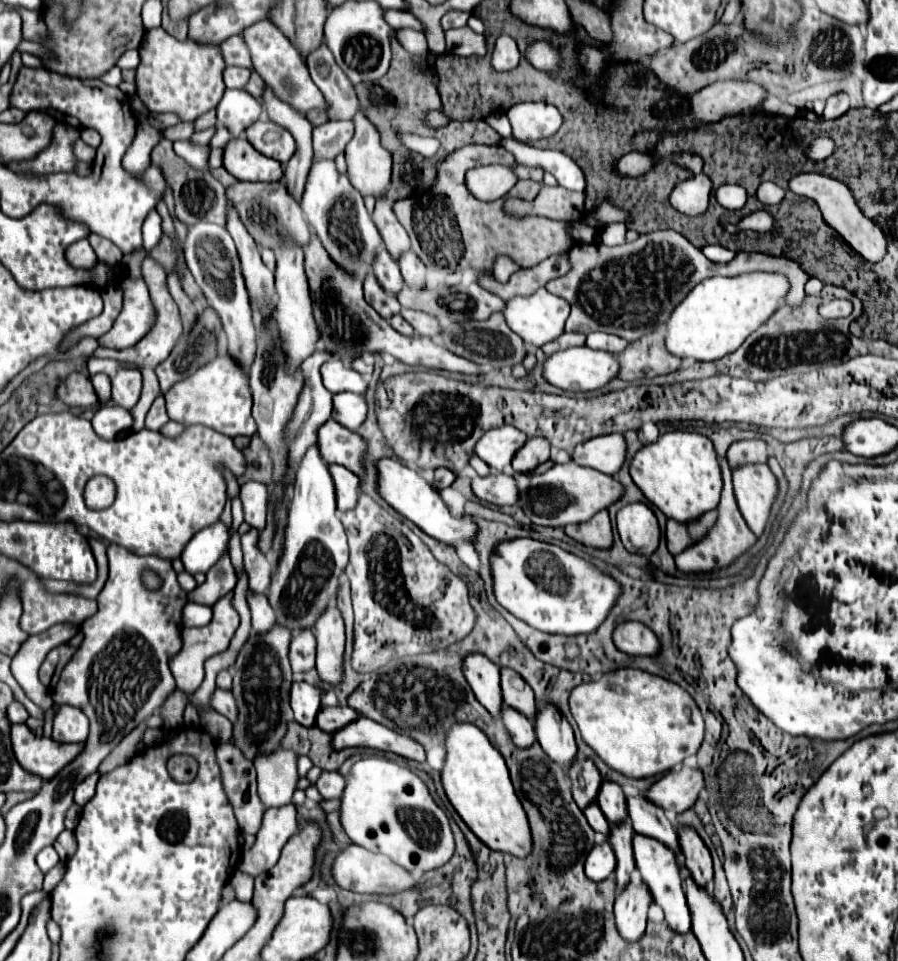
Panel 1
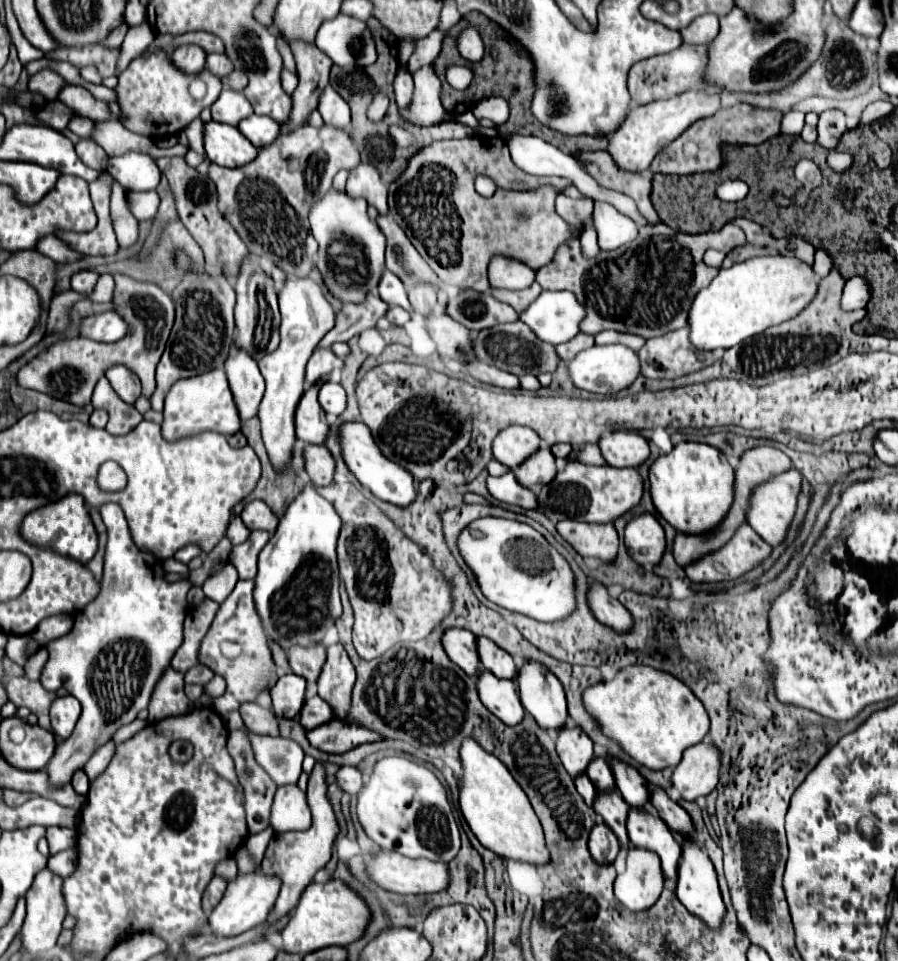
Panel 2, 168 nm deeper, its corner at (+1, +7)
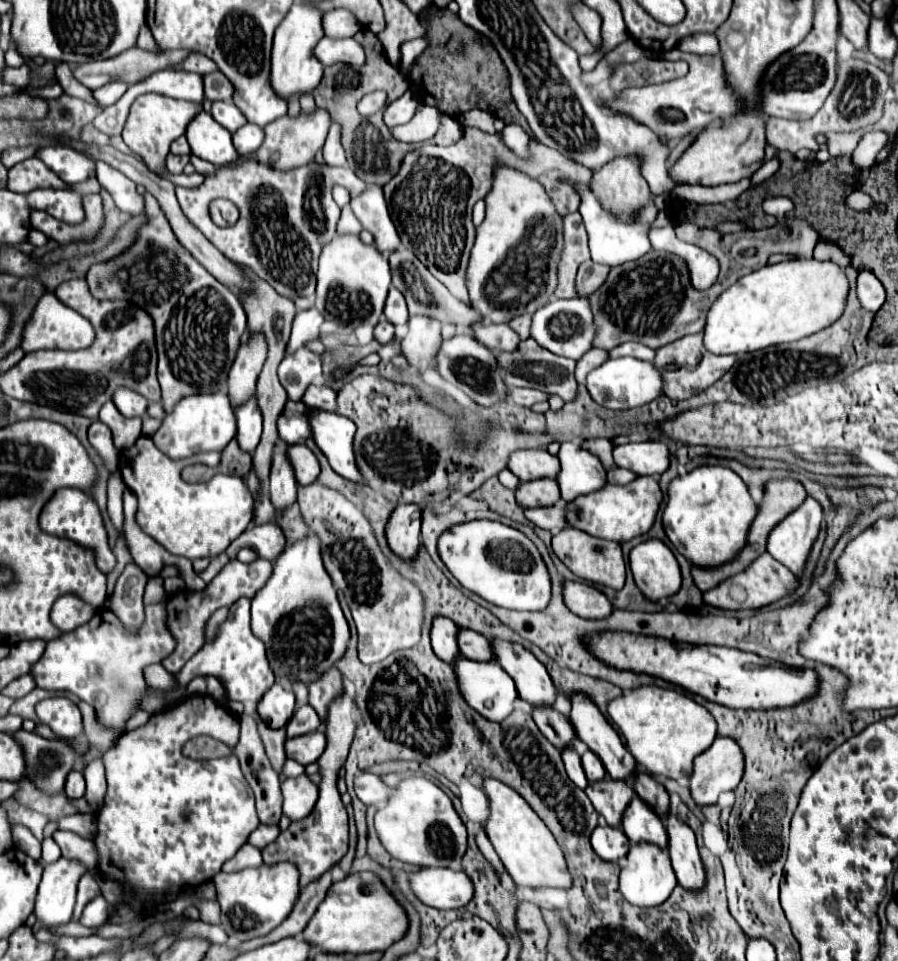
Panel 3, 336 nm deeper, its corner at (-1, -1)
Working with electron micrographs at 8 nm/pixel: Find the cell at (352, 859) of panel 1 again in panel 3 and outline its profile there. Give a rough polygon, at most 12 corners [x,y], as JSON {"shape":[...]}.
{"shape":[[426,867],[410,875],[416,897],[460,909],[474,897],[464,871]]}

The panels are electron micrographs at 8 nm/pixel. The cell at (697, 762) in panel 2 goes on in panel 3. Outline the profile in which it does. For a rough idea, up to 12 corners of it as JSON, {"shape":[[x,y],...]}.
{"shape":[[732,737],[716,741],[694,759],[692,799],[712,805],[734,791],[744,757]]}

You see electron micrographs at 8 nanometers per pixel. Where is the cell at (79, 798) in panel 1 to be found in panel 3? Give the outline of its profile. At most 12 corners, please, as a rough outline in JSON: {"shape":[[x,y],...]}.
{"shape":[[72,771],[66,777],[66,795],[84,797],[84,777]]}

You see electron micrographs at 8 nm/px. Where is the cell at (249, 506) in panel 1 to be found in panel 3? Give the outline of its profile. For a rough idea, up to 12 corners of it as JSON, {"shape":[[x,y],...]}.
{"shape":[[274,523],[252,525],[226,549],[230,561],[242,547],[274,561],[286,547]]}

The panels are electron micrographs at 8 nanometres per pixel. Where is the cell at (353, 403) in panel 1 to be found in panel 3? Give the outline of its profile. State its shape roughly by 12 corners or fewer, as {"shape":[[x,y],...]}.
{"shape":[[310,385],[302,403],[312,409],[336,411],[336,391]]}

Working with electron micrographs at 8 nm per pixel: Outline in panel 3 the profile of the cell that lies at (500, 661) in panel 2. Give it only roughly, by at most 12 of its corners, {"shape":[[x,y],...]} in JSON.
{"shape":[[458,629],[458,649],[472,661],[492,661],[482,633]]}

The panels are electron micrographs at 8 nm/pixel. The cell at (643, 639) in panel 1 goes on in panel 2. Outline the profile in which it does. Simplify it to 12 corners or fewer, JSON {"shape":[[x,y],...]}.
{"shape":[[592,583],[594,617],[616,633],[634,629],[632,615],[602,583]]}

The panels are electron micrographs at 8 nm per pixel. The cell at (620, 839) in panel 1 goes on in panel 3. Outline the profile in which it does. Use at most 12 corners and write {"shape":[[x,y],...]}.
{"shape":[[598,781],[584,791],[612,827],[636,795],[626,781]]}

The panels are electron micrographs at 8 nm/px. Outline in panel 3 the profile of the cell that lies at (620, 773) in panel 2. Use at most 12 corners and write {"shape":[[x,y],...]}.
{"shape":[[584,693],[568,717],[578,739],[612,779],[628,781],[636,761]]}

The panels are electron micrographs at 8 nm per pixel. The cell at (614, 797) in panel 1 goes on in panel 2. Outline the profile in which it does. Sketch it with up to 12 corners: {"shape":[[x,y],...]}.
{"shape":[[594,757],[588,765],[590,781],[600,793],[614,791],[608,761]]}

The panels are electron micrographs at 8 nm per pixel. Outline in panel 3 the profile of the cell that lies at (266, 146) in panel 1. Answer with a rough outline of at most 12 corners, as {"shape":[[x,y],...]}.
{"shape":[[252,123],[232,135],[240,155],[256,151],[264,131]]}

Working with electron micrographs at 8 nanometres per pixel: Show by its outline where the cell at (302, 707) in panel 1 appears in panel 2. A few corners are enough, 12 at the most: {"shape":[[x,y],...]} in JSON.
{"shape":[[280,677],[270,689],[276,715],[298,717],[304,677]]}

